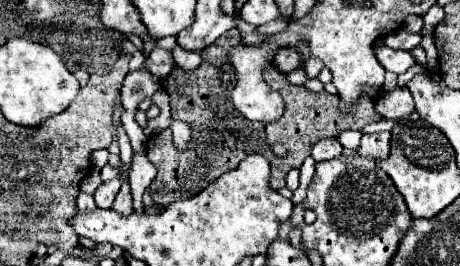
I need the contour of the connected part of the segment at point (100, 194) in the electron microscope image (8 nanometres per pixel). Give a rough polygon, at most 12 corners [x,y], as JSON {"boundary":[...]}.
{"boundary":[[120,180],[102,184],[94,192],[98,208],[112,208]]}

